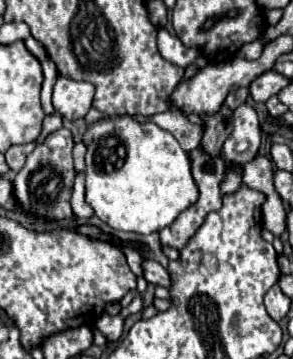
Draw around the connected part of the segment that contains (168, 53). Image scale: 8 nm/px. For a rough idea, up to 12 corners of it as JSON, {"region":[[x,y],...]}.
{"region":[[167,29],[157,31],[157,49],[163,59],[187,67],[205,67],[205,57],[189,49]]}

